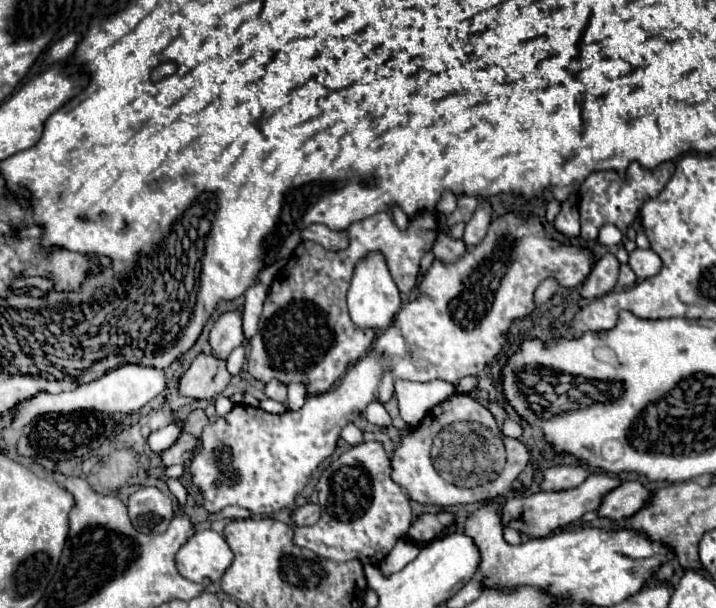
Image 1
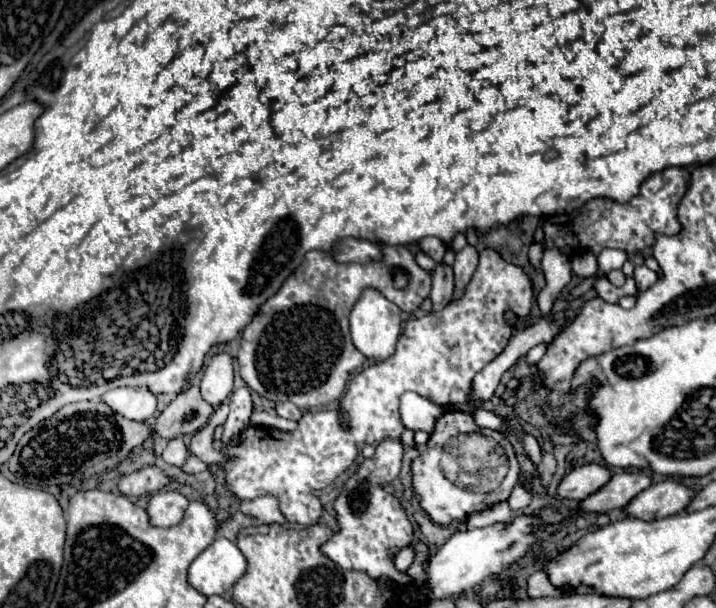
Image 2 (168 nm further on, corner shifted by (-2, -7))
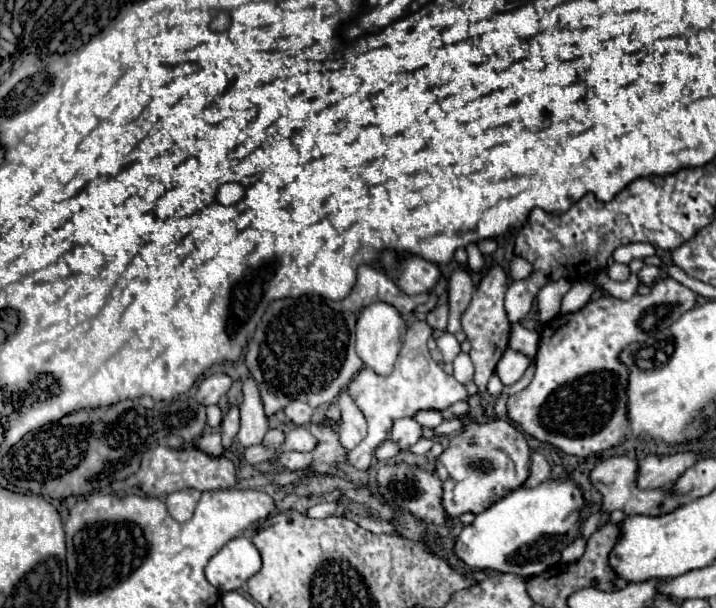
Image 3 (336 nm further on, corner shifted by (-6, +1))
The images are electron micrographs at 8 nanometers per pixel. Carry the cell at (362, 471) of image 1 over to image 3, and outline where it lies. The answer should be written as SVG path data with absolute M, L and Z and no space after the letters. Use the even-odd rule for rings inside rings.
M401 418L393 424L391 440L401 448L407 450L411 444L415 444L421 438L421 426L413 418Z

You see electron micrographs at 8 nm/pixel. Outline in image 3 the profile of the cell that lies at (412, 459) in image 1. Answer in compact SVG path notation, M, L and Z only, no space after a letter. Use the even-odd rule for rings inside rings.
M469 416L463 418L463 432L449 438L449 446L437 458L437 478L441 480L443 488L443 508L445 512L455 518L465 512L479 514L493 506L497 500L505 498L509 492L519 488L529 476L529 446L523 436L509 420L491 420L481 424ZM483 432L483 440L479 434ZM473 460L489 460L491 470L473 468Z

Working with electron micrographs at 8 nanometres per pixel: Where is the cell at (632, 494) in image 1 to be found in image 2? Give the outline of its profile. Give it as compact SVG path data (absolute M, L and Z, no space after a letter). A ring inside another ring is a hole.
M663 480L635 496L629 502L629 508L625 508L625 512L641 520L657 520L679 514L691 504L693 496L695 492L685 484L677 480Z

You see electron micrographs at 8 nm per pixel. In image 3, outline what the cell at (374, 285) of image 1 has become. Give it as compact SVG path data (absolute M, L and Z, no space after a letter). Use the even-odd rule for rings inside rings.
M373 302L363 308L359 320L357 320L357 354L365 362L365 366L373 368L377 374L389 374L393 370L393 364L397 360L399 350L405 342L405 320L393 308L385 302Z

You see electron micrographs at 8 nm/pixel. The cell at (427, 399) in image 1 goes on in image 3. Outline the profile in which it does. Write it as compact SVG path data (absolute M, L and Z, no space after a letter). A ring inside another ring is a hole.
M421 410L421 412L417 412L415 416L413 416L413 420L417 420L421 426L425 426L425 428L435 428L435 426L439 426L445 418L443 418L443 414L441 412L437 412L437 410Z

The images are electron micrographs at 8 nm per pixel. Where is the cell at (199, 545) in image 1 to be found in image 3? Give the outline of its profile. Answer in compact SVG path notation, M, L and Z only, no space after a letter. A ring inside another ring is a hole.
M245 536L229 540L205 566L205 578L219 592L241 588L261 568L259 550Z

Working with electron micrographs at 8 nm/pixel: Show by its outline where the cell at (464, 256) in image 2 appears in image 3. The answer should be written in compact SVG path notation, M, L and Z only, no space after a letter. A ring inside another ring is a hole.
M467 268L453 270L453 274L449 278L449 326L447 326L449 334L455 334L461 330L459 316L471 302L473 288L475 286L473 286L473 280L471 280L471 274Z

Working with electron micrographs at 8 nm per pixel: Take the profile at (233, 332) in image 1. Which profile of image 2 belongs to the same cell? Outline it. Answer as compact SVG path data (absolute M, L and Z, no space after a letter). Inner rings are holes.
M217 354L211 360L207 370L203 372L199 390L203 400L213 408L219 408L229 398L229 394L233 392L233 364L227 354Z

